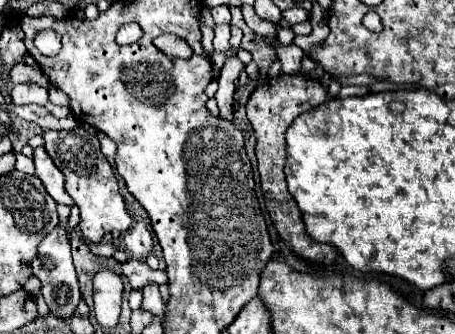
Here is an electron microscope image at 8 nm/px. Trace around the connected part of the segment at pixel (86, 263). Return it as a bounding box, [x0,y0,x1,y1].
[70,227,122,307]

